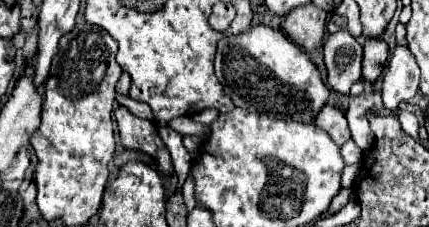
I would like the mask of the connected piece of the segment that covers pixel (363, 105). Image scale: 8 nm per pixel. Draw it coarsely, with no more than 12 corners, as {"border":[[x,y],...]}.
{"border":[[379,94],[351,100],[347,120],[361,150],[373,142],[367,120],[369,108],[385,108]]}

